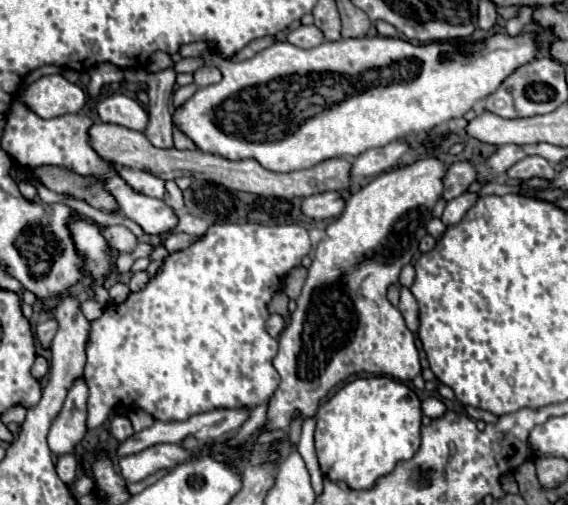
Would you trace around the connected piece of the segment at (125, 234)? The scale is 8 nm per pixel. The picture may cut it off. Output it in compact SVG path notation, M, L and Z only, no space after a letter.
M100 225L100 231L108 243L108 251L132 253L138 245L138 237L124 225Z

